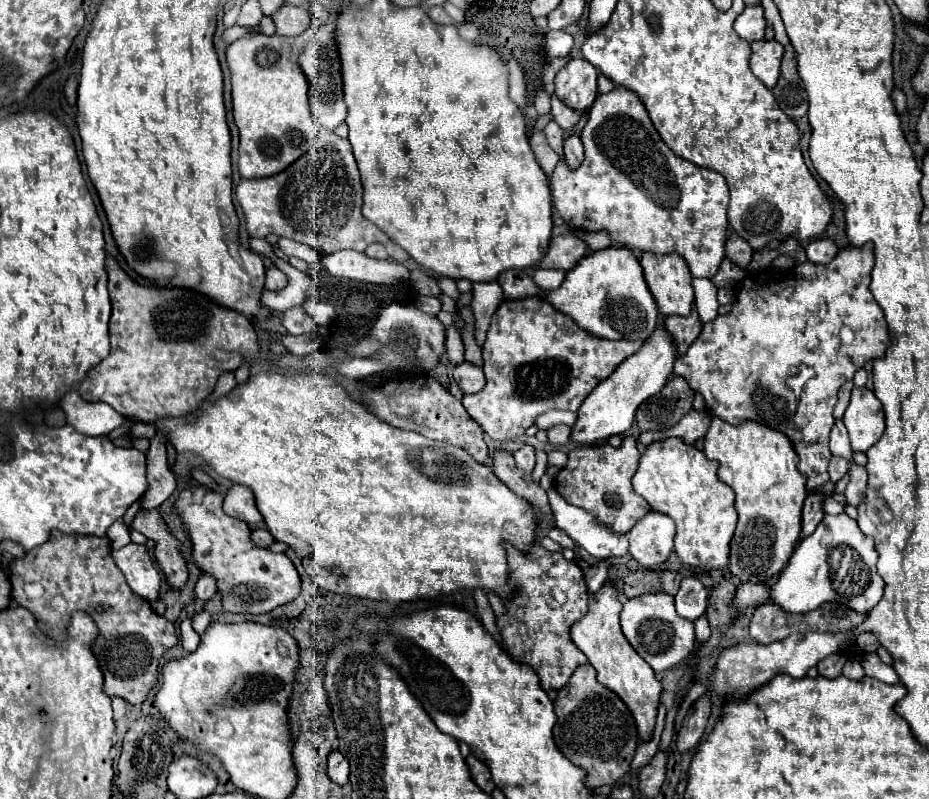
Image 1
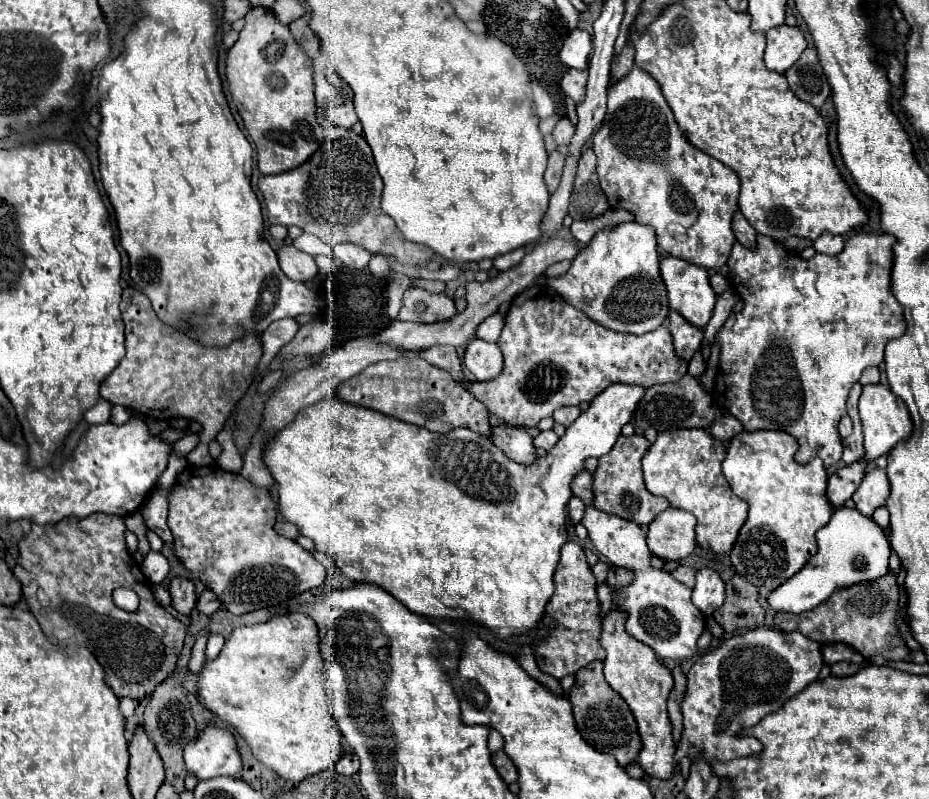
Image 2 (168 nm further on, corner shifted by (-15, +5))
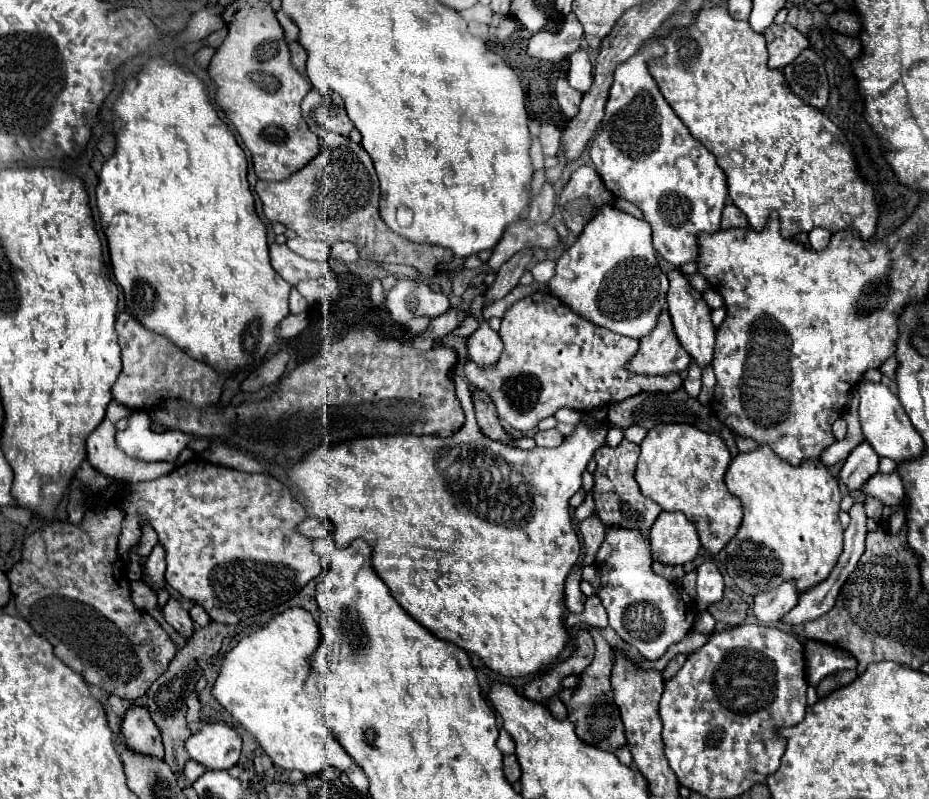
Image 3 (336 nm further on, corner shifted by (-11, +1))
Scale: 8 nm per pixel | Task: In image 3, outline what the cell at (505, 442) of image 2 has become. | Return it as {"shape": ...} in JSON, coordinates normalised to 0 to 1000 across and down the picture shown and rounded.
{"shape":[[[511,488],[509,491],[509,503],[511,503],[511,516],[513,516],[513,531],[522,546],[526,546],[533,553],[554,558],[554,548],[539,533],[533,508],[529,506],[526,496],[522,491]]]}

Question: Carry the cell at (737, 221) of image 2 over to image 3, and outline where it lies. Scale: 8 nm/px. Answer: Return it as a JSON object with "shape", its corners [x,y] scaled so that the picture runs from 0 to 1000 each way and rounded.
{"shape":[[[783,255],[780,263],[778,263],[778,273],[776,273],[776,285],[778,288],[785,288],[785,285],[804,285],[806,278],[804,273],[800,270],[800,265],[789,258],[789,255]]]}

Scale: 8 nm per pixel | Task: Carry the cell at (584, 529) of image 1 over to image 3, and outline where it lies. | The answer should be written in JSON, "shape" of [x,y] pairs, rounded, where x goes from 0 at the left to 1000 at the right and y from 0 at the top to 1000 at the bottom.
{"shape":[[[656,658],[640,701],[647,721],[643,746],[656,768],[656,783],[696,826],[709,826],[722,806],[733,804],[742,786],[746,786],[750,756],[731,731],[707,721],[701,713],[701,703],[696,671],[686,663]]]}

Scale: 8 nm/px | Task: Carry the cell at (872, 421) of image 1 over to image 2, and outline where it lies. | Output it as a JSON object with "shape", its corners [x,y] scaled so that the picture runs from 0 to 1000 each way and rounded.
{"shape":[[[935,481],[929,483],[929,493],[925,498],[925,518],[929,528],[929,546],[931,546],[931,576],[940,578],[942,573],[957,568],[968,553],[976,551],[983,541],[983,528],[978,526],[976,508],[950,481]]]}

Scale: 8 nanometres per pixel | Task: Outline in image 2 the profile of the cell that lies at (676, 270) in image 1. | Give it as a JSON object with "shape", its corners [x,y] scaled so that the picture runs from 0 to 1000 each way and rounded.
{"shape":[[[718,320],[712,325],[712,345],[714,345],[718,365],[720,365],[722,385],[729,388],[735,398],[740,398],[742,406],[746,406],[750,411],[759,411],[767,395],[767,383],[770,383],[770,373],[772,373],[765,355],[763,355],[761,338],[752,335],[748,330],[735,328],[733,323]]]}

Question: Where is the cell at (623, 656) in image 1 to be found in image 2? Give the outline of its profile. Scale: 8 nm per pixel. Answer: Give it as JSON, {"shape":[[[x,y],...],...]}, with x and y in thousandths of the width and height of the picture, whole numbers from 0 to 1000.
{"shape":[[[662,758],[651,771],[649,791],[647,791],[647,809],[653,816],[651,829],[649,829],[651,849],[653,849],[656,859],[662,866],[666,866],[666,871],[671,871],[671,876],[679,886],[686,911],[688,911],[688,921],[690,921],[690,931],[692,931],[688,949],[686,949],[688,959],[699,971],[720,976],[724,971],[727,956],[729,956],[724,949],[727,926],[722,919],[722,904],[720,904],[718,884],[716,884],[718,871],[724,861],[722,841],[707,826],[705,816],[701,816],[701,811],[696,811],[696,806],[690,806],[688,801],[679,798],[673,791],[673,766],[664,763]]]}

